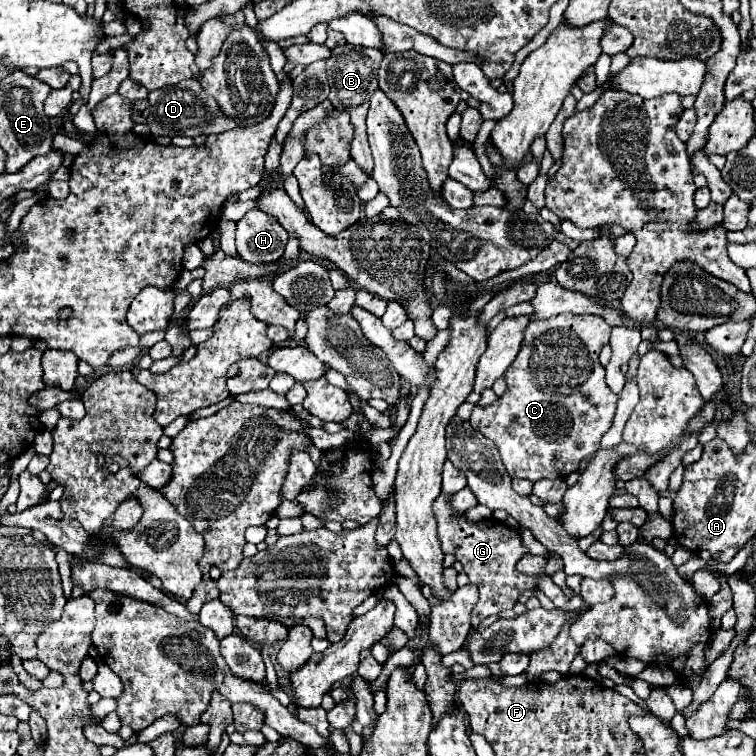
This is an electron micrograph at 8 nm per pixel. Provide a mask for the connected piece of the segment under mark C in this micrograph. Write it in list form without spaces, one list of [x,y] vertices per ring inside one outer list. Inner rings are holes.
[[[559,314],[547,320],[531,320],[525,340],[513,364],[507,368],[507,392],[489,406],[475,406],[469,422],[473,430],[493,440],[501,452],[501,460],[511,478],[527,478],[537,482],[541,478],[567,478],[579,470],[583,458],[601,448],[601,436],[611,428],[617,394],[605,384],[605,368],[599,362],[601,348],[609,342],[611,326],[597,316]]]

